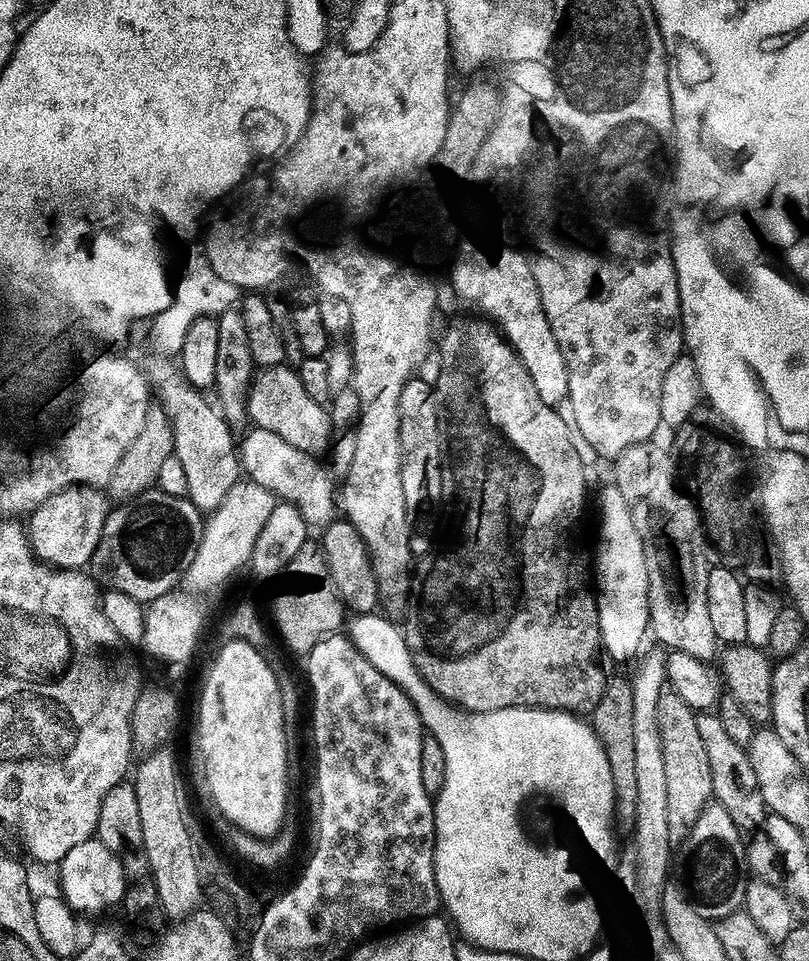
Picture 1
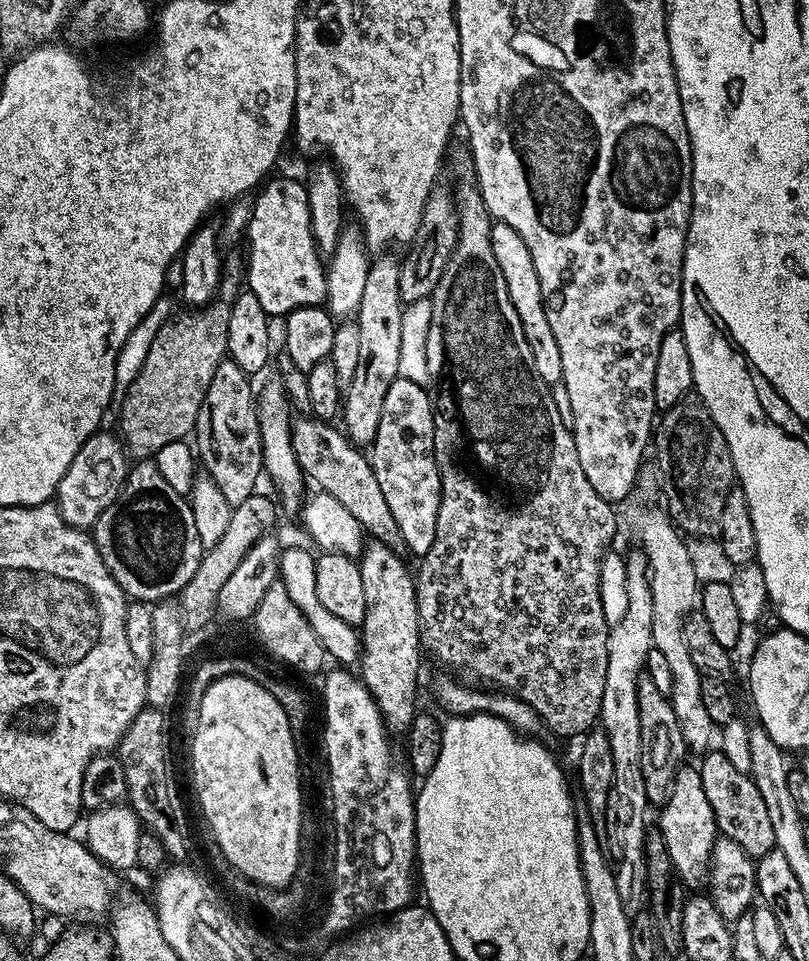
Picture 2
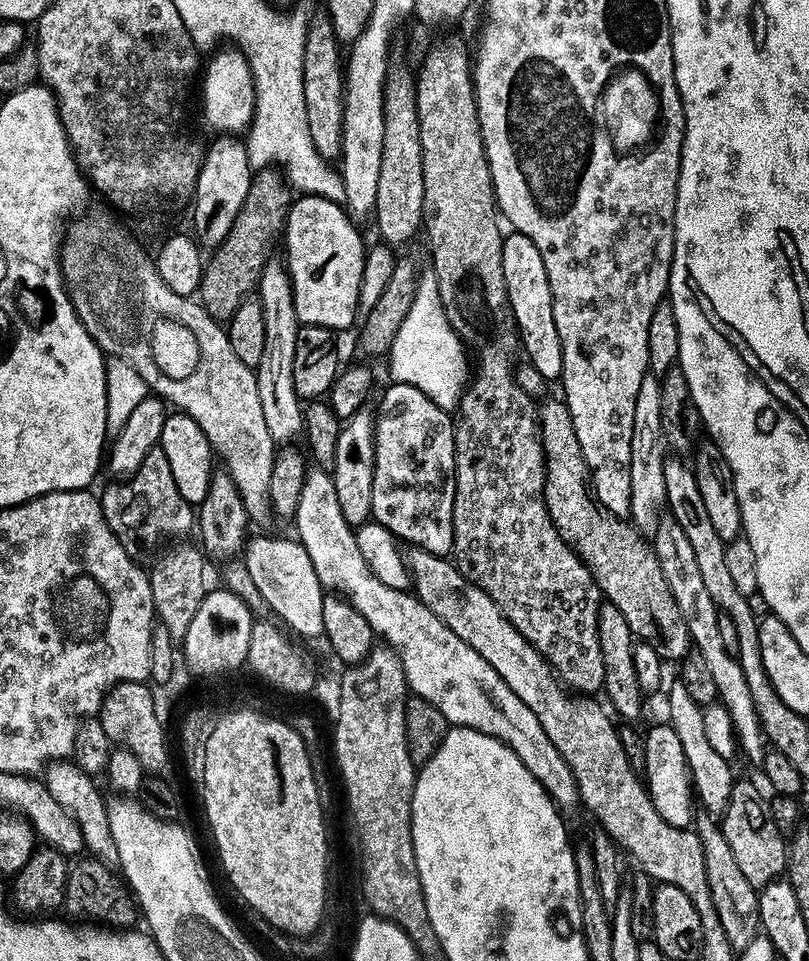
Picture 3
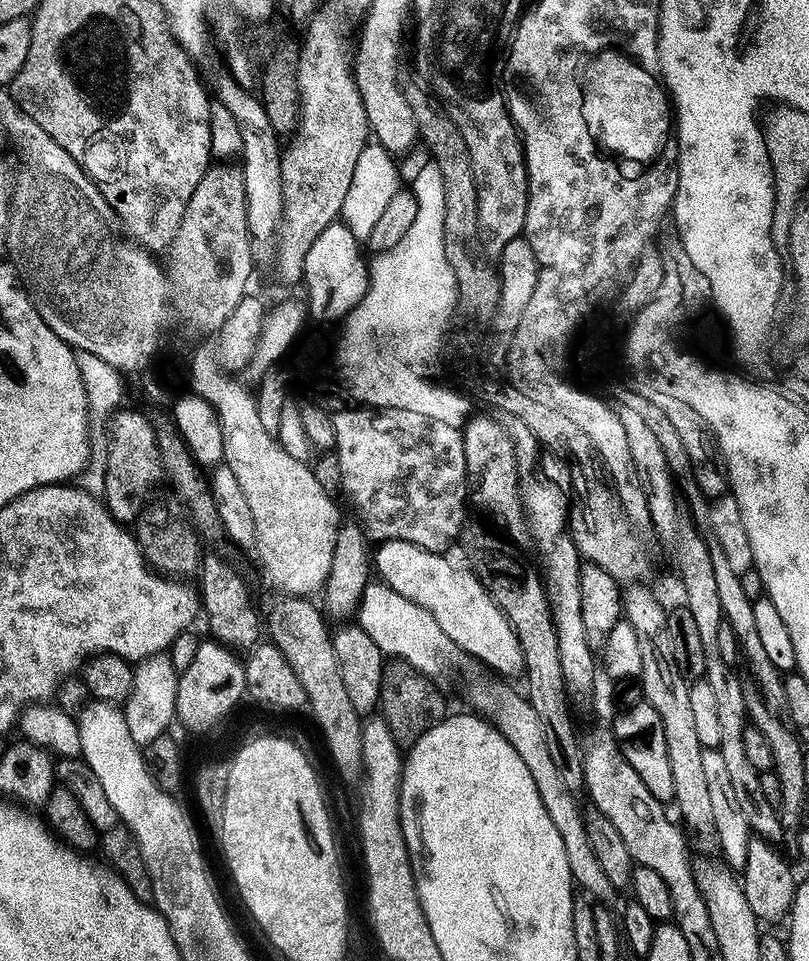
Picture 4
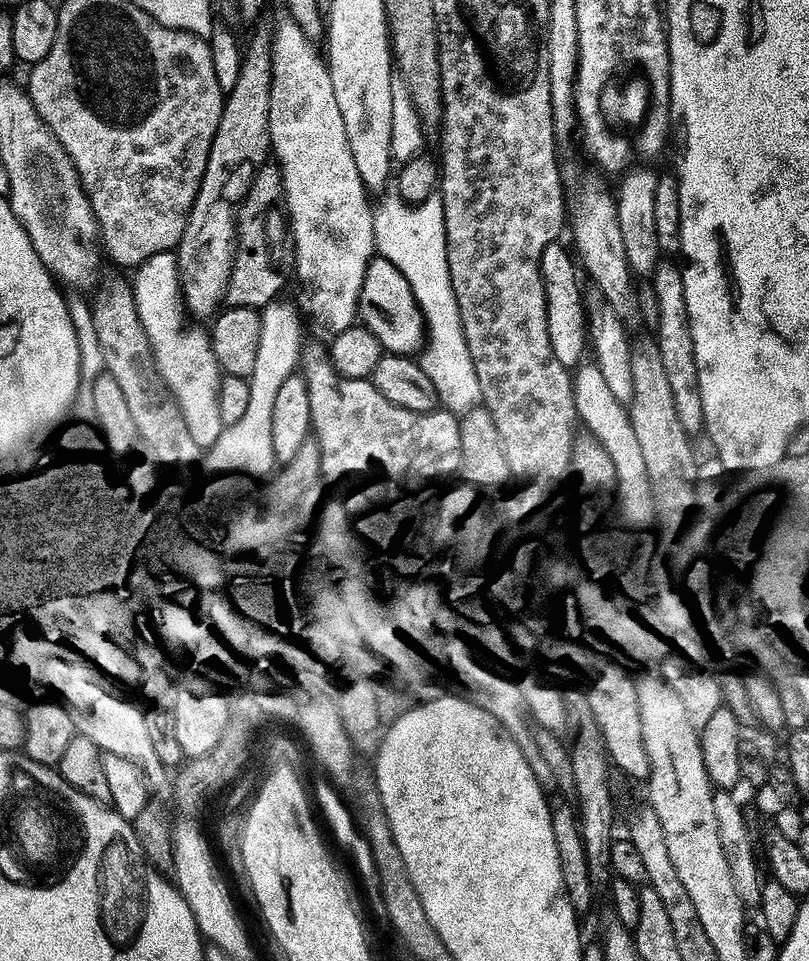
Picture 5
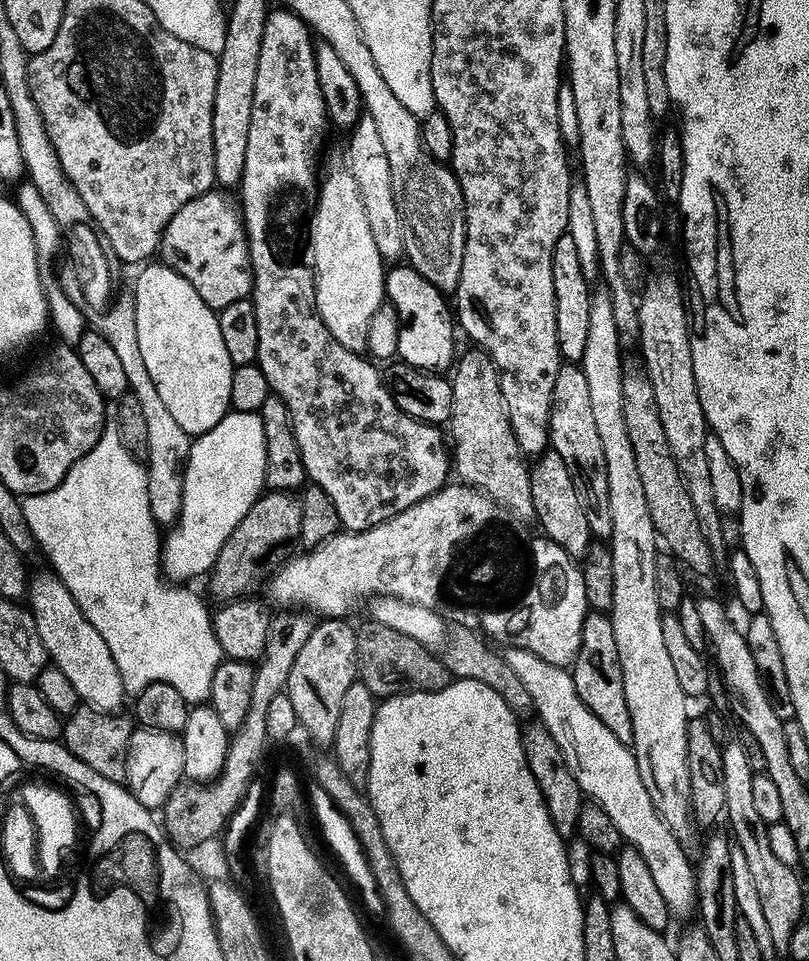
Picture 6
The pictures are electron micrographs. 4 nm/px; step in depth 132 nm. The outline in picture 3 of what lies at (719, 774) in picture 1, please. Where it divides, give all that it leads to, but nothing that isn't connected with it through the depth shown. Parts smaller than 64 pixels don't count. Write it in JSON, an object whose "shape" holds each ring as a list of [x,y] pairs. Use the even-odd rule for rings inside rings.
{"shape":[[[737,779],[733,783],[730,802],[718,823],[750,886],[759,890],[785,875],[788,866],[786,836],[775,826],[765,797],[760,797],[759,790],[750,781]]]}

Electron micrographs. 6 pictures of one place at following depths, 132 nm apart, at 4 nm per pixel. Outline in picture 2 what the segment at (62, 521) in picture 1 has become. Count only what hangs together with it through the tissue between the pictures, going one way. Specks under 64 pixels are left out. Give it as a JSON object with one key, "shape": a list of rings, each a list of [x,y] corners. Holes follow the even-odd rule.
{"shape":[[[97,431],[83,443],[57,488],[57,508],[63,520],[76,528],[91,529],[103,510],[117,500],[128,478],[130,458],[123,439],[117,433],[104,431]]]}

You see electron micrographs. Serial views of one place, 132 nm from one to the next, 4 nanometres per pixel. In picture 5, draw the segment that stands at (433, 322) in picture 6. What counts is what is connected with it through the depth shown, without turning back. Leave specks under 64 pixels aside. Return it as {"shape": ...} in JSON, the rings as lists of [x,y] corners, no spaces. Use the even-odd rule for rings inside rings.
{"shape":[[[379,254],[373,255],[369,261],[364,281],[360,283],[358,320],[374,338],[378,338],[381,349],[388,354],[406,356],[419,353],[426,339],[426,325],[420,305],[410,290],[410,282],[406,282],[406,274],[402,274],[394,262]]]}

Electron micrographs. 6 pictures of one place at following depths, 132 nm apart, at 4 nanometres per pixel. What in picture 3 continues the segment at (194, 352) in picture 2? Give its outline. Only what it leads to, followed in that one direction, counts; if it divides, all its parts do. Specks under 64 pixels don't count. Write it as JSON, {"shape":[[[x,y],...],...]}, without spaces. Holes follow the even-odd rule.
{"shape":[[[260,170],[253,175],[250,194],[246,194],[246,202],[242,202],[242,210],[238,210],[238,218],[234,218],[234,226],[230,226],[230,234],[207,257],[203,265],[203,276],[201,278],[198,301],[219,322],[226,322],[234,314],[241,302],[257,291],[260,274],[266,267],[268,252],[268,235],[271,232],[279,233],[284,226],[284,217],[288,215],[288,205],[294,199],[283,175],[276,170]]]}

